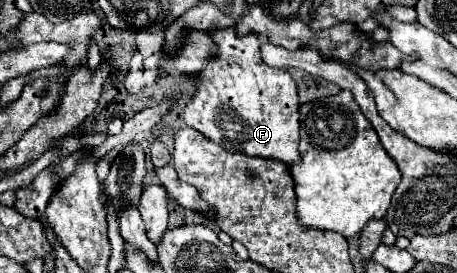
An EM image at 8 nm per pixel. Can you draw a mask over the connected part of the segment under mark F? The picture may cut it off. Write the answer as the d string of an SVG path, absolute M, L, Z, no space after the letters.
M220 28L218 32L212 32L212 40L218 46L218 56L206 66L202 74L198 74L198 90L194 98L186 104L184 110L184 122L186 126L202 132L212 142L220 144L222 148L230 152L242 152L248 156L258 158L270 158L270 160L282 160L286 166L296 164L302 160L298 152L300 144L300 116L298 116L298 88L292 76L282 68L266 66L260 60L260 40L256 34L246 34L242 38L236 36L234 28Z

